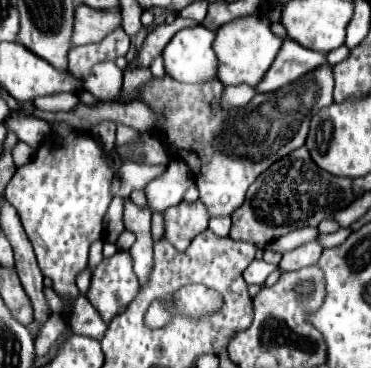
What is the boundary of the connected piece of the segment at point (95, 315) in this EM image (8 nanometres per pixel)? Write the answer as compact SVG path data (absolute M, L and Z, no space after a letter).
M79 296L75 300L75 310L69 318L69 326L75 334L85 334L95 340L103 340L107 324L99 318L99 312L91 306L91 302L85 296Z

